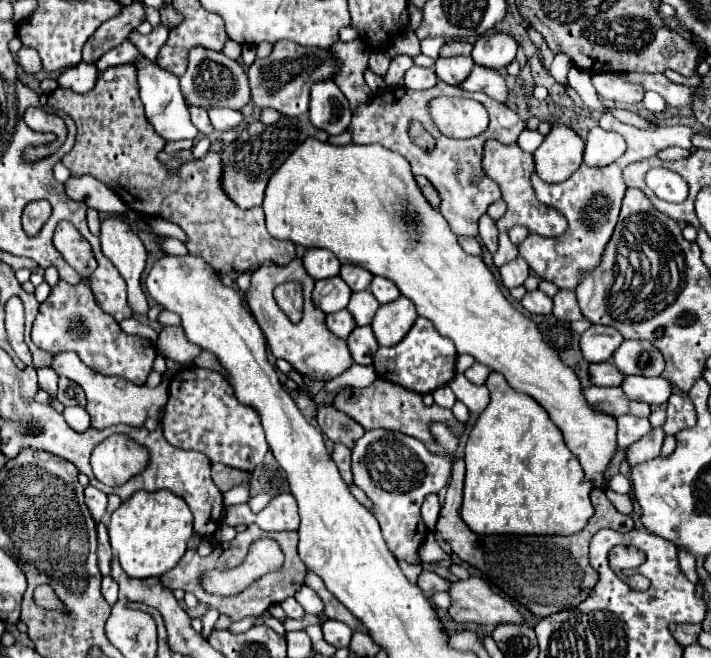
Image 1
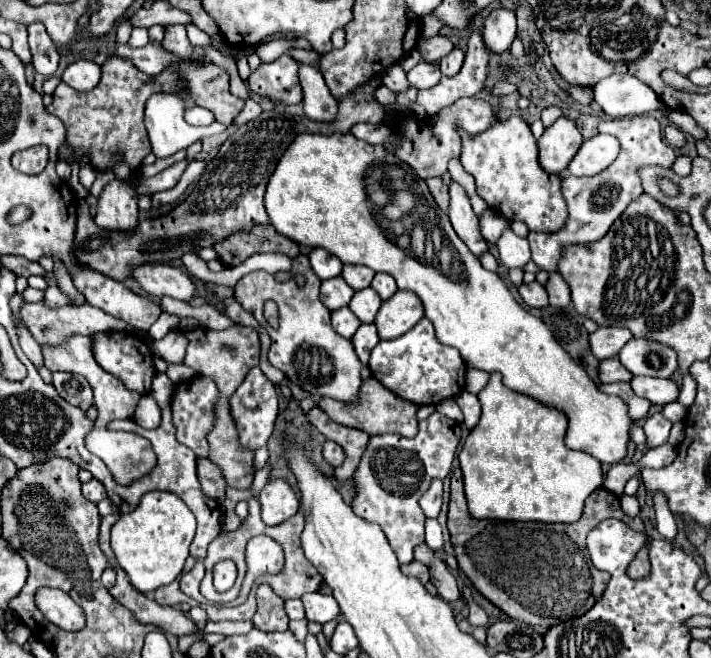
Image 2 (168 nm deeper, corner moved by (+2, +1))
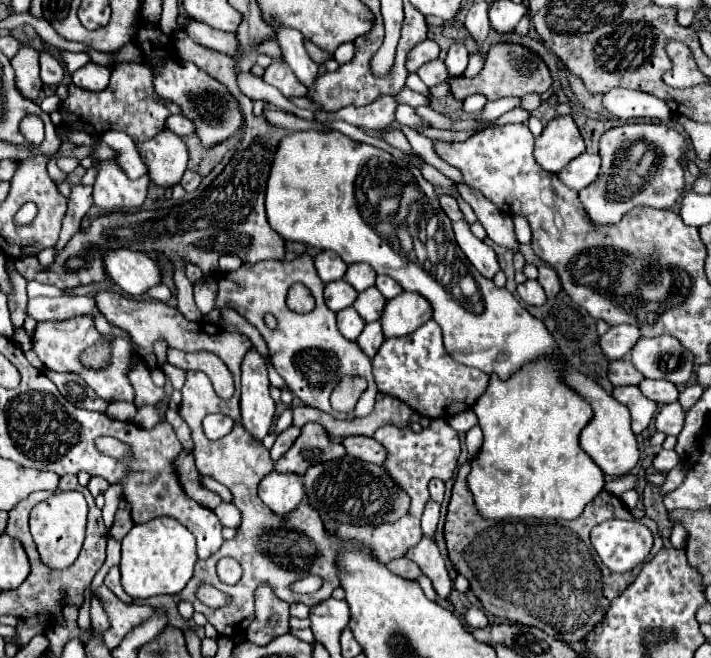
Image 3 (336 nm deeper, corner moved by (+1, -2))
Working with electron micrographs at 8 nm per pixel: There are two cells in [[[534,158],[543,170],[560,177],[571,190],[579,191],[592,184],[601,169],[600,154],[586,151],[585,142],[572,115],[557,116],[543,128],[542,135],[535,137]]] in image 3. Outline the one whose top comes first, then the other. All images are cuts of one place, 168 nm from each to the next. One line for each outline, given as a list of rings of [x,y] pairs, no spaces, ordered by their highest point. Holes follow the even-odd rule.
[[[572,115],[557,116],[543,128],[542,135],[535,137],[534,158],[543,170],[557,174],[562,168],[586,151],[585,142]]]
[[[587,151],[580,154],[574,160],[566,165],[557,176],[564,182],[571,190],[579,191],[592,184],[598,177],[601,169],[600,154],[591,154]]]

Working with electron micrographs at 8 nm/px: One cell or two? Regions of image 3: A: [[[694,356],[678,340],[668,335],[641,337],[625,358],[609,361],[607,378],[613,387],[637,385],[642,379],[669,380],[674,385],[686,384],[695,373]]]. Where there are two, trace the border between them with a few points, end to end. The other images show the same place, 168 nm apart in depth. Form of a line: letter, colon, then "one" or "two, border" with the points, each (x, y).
A: two, border (628, 356), (631, 364), (644, 378)

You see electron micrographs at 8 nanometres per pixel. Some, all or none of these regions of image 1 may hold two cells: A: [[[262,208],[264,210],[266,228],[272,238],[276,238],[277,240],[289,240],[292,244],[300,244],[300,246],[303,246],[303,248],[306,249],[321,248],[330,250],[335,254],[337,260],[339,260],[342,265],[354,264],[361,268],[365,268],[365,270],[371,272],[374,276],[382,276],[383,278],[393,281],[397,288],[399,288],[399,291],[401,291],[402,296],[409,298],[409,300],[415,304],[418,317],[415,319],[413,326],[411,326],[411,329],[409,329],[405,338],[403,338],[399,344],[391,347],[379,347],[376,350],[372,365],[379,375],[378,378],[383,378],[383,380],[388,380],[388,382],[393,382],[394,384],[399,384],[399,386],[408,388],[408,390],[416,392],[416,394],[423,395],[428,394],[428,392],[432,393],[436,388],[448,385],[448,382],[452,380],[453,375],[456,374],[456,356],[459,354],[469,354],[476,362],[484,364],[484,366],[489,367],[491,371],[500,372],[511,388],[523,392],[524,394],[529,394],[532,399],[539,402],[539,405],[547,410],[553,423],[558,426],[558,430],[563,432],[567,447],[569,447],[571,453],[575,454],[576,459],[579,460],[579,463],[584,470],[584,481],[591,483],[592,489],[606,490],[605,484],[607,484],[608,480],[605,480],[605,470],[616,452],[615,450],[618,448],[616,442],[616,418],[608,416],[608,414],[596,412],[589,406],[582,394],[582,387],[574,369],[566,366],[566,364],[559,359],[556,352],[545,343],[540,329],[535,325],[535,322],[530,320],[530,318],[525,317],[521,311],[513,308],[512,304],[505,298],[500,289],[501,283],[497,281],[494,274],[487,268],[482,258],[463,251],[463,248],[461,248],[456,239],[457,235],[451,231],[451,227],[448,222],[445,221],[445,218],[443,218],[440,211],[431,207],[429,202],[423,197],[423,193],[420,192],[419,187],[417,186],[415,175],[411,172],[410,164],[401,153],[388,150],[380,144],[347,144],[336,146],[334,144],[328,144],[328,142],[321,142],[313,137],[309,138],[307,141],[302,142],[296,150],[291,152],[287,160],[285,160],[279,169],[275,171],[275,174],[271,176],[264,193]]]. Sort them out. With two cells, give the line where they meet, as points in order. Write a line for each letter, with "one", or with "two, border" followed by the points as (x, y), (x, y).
A: two, border (418, 316), (426, 317), (452, 343), (457, 355)

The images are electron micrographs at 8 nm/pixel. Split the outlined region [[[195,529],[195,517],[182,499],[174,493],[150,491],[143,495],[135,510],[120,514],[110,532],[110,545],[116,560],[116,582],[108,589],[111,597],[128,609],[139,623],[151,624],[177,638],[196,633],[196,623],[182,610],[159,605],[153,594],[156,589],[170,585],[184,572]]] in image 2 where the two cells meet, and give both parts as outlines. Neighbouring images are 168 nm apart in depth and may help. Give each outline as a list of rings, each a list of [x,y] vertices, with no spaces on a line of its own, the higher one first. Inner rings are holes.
[[[150,491],[143,495],[135,510],[120,514],[112,526],[110,545],[116,567],[123,569],[136,591],[153,595],[156,589],[170,585],[184,572],[195,529],[195,517],[182,499],[174,493]]]
[[[115,567],[116,582],[109,590],[111,597],[117,600],[123,608],[128,609],[139,623],[151,624],[167,635],[181,635],[196,633],[198,627],[188,614],[178,611],[173,606],[159,605],[153,595],[144,595],[136,591],[130,584],[123,569]]]

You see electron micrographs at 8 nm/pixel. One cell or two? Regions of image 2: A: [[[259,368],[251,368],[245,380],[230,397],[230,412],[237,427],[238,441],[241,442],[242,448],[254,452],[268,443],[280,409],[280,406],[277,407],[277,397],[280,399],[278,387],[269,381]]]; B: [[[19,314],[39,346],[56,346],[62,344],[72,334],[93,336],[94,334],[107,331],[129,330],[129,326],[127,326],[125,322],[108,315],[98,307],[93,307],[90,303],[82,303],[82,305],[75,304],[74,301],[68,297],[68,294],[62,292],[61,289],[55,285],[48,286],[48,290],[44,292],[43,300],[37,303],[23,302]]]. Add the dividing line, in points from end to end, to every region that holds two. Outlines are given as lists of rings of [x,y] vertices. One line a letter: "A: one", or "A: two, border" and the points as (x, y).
A: one
B: two, border (43, 300), (43, 303), (51, 308), (76, 304)

